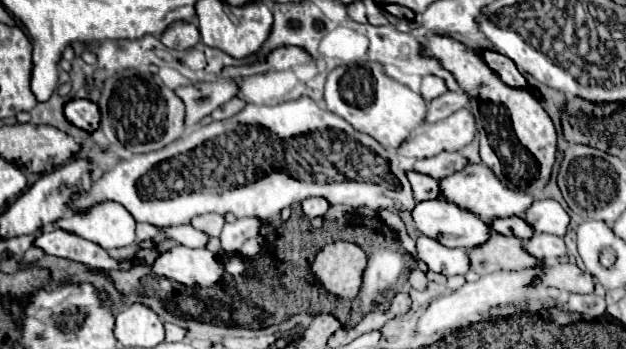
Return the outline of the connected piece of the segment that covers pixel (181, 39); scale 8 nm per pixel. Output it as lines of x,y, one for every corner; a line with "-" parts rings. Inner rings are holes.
173,21
163,33
161,33
161,43
171,49
189,49
195,47
201,39
197,25
187,23
187,21

